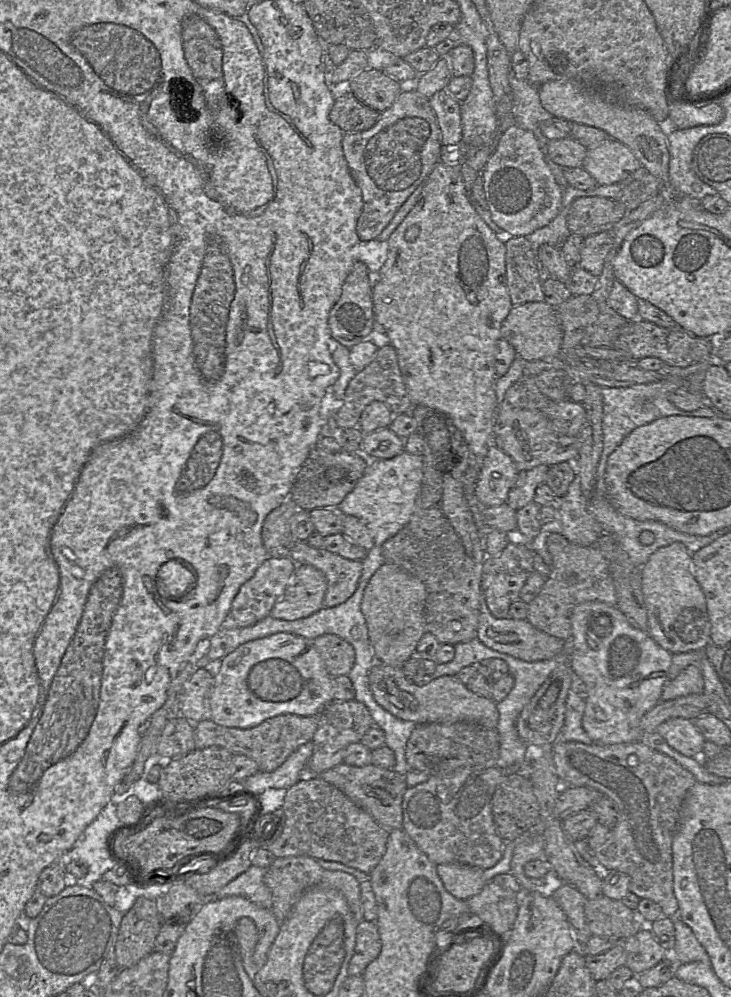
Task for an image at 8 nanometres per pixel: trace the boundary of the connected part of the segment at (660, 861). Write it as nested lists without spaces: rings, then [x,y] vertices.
[[[557,740],[550,746],[562,787],[589,787],[608,796],[616,805],[618,822],[608,839],[593,851],[607,870],[629,876],[629,892],[658,903],[663,915],[679,918],[673,892],[672,841],[684,799],[696,783],[691,772],[673,758],[641,742],[587,745]]]

